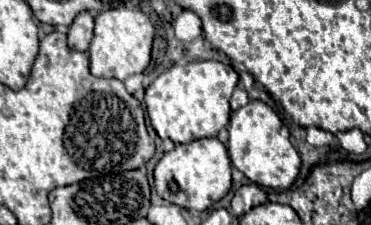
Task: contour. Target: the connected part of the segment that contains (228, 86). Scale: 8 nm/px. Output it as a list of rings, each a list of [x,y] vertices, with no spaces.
[[[190,61],[186,65],[172,65],[172,69],[164,71],[146,89],[144,103],[148,109],[150,125],[162,139],[172,139],[174,143],[190,143],[202,137],[216,137],[218,131],[228,125],[228,117],[230,117],[228,101],[236,85],[238,85],[238,73],[230,65],[224,65],[220,61]]]

